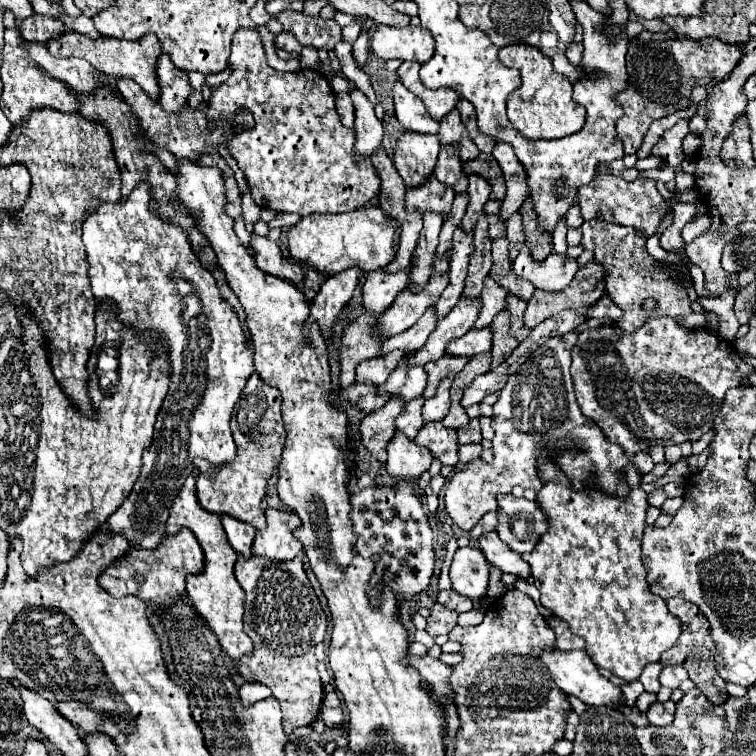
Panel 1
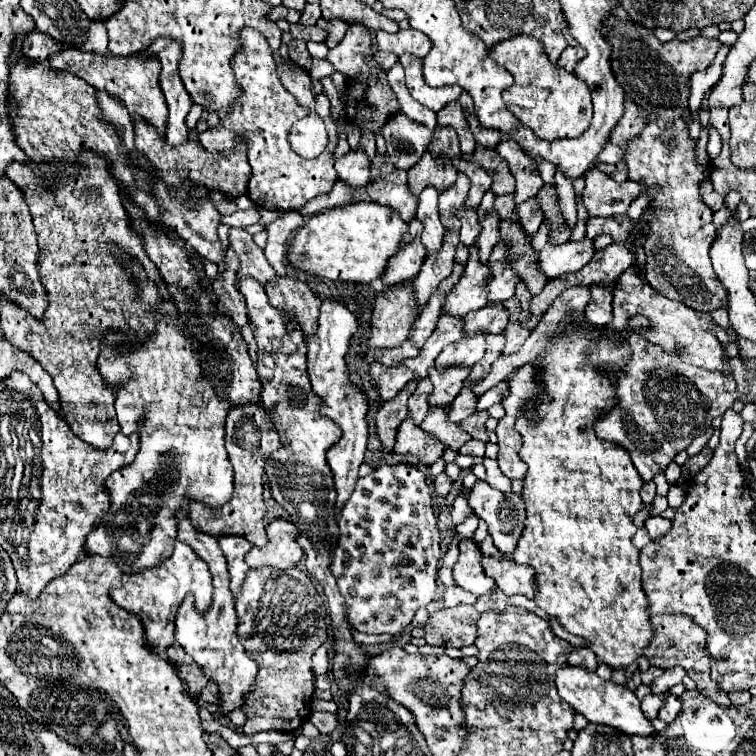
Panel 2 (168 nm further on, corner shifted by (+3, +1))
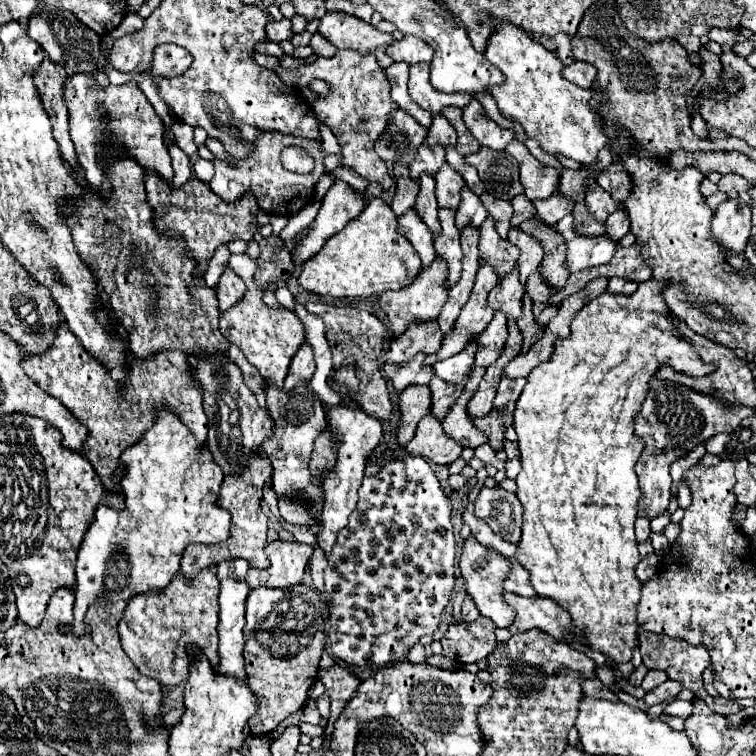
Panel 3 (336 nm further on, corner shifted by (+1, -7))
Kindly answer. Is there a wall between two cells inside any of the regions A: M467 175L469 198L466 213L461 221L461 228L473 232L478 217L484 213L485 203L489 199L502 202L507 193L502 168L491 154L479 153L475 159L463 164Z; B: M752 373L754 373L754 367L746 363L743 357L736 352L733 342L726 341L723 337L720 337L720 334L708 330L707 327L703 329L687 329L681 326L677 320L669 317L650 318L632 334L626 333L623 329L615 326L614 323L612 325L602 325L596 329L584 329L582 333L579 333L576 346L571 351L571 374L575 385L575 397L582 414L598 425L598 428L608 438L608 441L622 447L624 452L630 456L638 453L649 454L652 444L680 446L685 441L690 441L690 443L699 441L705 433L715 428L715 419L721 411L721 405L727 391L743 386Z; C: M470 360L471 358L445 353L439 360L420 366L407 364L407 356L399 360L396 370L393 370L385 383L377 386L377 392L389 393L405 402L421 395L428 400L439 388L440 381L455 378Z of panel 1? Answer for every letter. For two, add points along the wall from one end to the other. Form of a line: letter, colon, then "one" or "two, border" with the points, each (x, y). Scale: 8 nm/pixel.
A: two, border (467, 175), (471, 173), (479, 174), (487, 182), (491, 187), (489, 198)
B: one
C: two, border (424, 366), (426, 384), (423, 394)

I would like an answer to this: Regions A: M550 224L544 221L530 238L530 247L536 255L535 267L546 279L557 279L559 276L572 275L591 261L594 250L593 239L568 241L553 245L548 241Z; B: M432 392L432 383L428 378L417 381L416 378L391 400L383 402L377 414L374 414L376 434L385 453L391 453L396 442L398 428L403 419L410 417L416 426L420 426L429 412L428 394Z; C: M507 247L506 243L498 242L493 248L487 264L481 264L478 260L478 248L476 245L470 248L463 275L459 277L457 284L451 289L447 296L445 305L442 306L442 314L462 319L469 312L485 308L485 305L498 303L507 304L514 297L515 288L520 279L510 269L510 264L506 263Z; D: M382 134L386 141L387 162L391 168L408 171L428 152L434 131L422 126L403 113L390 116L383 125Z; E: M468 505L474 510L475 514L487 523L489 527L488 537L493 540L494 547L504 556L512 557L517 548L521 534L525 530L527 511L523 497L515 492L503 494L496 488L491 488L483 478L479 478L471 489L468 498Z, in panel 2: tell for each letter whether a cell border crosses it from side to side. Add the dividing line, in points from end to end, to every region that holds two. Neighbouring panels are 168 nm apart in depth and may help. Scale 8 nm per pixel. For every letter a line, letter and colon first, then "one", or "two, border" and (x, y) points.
A: one
B: two, border (418, 381), (407, 399), (408, 416)
C: two, border (487, 264), (486, 286), (488, 304)
D: one
E: one

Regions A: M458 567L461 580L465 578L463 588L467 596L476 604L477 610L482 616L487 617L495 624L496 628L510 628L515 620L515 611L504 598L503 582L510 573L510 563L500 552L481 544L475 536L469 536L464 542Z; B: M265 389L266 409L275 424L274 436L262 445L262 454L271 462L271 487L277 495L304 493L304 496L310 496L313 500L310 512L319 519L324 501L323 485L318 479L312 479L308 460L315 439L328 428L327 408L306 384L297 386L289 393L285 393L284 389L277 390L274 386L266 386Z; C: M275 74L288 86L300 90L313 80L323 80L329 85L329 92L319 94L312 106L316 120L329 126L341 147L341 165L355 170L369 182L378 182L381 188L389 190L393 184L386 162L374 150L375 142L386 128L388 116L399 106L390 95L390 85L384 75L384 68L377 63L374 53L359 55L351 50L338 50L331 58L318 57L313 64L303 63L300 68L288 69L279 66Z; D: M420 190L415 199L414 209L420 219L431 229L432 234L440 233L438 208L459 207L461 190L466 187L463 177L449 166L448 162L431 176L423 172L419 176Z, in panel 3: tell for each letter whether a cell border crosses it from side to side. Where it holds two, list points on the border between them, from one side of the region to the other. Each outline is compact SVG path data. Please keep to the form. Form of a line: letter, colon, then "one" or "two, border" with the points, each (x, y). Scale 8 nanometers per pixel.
A: one
B: one
C: one
D: two, border (433, 176), (435, 182), (434, 193), (439, 207)

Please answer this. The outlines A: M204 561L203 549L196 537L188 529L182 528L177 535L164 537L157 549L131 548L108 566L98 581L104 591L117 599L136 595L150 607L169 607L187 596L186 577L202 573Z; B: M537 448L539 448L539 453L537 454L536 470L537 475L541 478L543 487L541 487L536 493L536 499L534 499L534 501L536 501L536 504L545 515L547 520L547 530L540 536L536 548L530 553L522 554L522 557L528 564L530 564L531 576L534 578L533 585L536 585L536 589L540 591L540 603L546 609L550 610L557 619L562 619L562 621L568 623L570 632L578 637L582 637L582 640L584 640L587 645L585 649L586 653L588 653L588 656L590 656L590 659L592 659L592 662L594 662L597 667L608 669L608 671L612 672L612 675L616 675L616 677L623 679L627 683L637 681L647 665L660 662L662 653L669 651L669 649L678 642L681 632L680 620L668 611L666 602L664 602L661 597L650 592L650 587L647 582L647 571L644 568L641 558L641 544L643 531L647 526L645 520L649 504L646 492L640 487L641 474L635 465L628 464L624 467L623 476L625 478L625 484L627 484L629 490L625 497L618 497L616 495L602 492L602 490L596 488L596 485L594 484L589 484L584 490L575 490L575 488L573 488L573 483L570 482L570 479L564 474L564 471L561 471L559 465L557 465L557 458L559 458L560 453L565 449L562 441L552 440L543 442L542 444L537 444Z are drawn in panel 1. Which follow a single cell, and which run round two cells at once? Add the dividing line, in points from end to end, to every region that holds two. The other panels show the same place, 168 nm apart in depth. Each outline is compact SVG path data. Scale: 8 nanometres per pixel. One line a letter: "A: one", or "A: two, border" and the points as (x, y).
A: one
B: one

